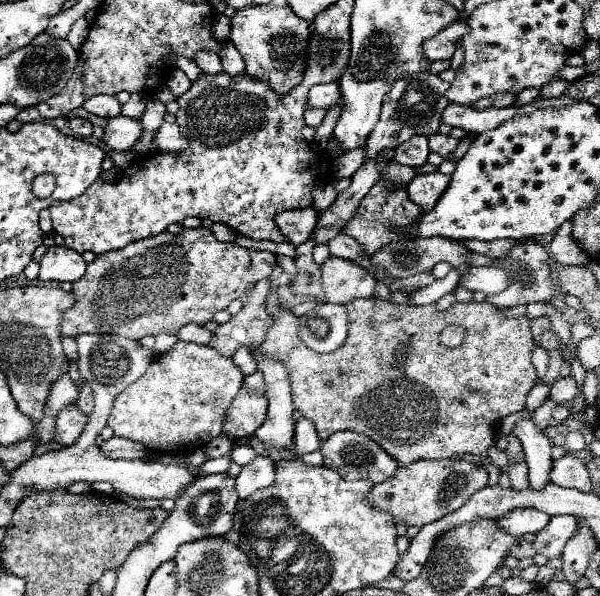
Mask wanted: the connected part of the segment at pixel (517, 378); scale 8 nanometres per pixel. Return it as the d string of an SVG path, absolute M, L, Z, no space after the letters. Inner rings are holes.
M354 299L346 305L346 313L348 313L348 339L342 347L338 347L332 353L316 353L310 347L306 347L302 343L302 339L298 337L298 317L294 317L286 307L278 307L278 313L274 317L274 325L268 329L266 341L262 343L262 351L268 355L274 355L278 361L282 361L288 371L290 371L290 379L292 379L292 401L294 401L294 409L310 419L318 431L318 437L324 441L328 439L334 431L340 429L350 429L350 431L358 431L368 435L370 439L374 439L388 455L392 455L400 465L410 465L412 461L418 459L444 459L444 457L452 457L452 455L460 455L460 453L474 453L474 455L486 455L486 449L492 445L494 433L496 433L496 421L516 413L520 409L524 409L524 401L528 391L536 385L536 369L530 361L532 357L532 335L528 333L528 317L508 317L502 309L498 309L496 305L490 305L486 301L478 303L478 301L470 301L470 303L454 303L450 309L440 311L436 305L422 305L422 307L406 307L406 305L396 305L396 303L388 303L382 299ZM448 325L458 325L464 327L464 343L458 347L446 347L442 345L440 333L444 327Z

